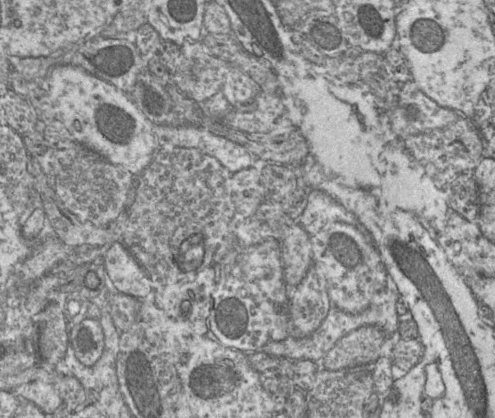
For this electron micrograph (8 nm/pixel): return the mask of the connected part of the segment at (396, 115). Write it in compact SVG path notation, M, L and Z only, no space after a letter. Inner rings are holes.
M413 81L398 82L400 98L392 113L392 133L412 136L441 129L460 115L436 104Z

